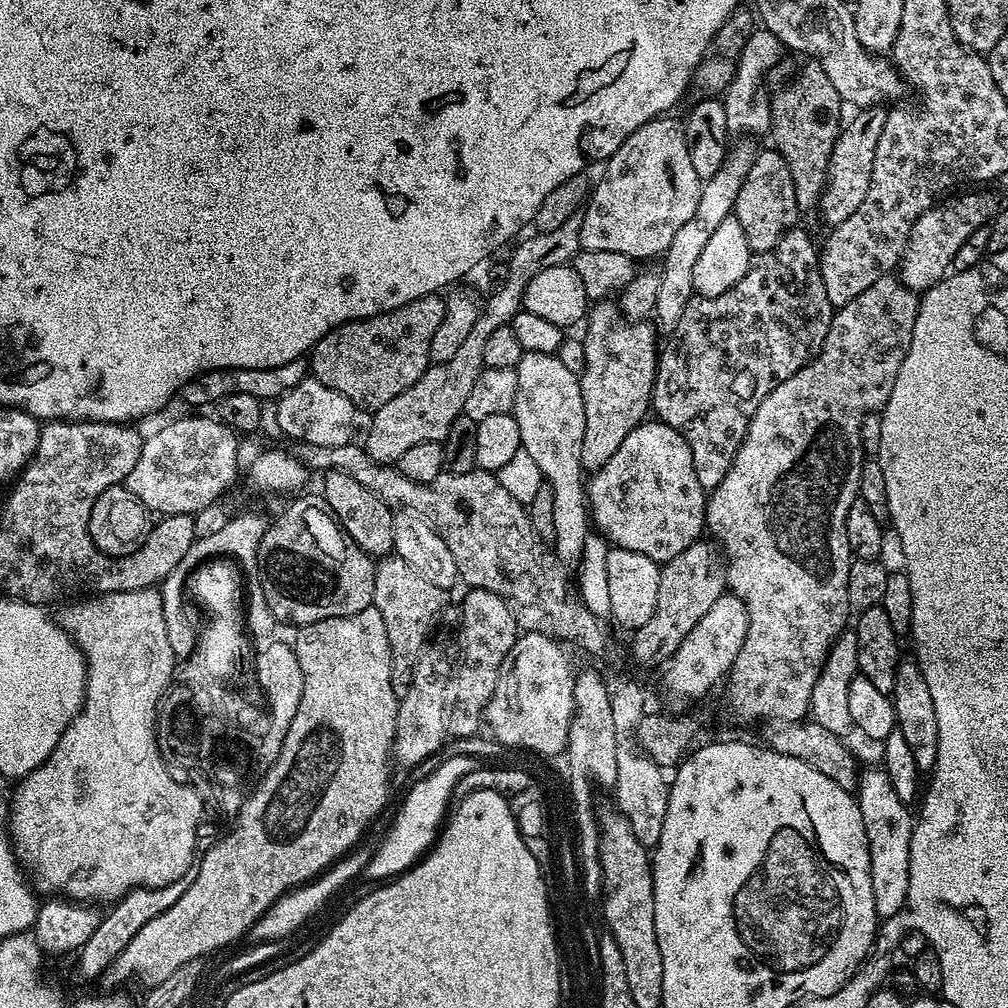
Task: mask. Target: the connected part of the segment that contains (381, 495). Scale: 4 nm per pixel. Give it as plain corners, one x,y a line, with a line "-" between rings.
300,442
295,448
296,459
313,473
341,472
354,478
354,482
366,486
366,490
370,490
370,494
374,494
374,498
378,498
388,508
413,512
416,516
421,516
439,534
442,542
446,542
446,550
454,554
457,577
463,583
465,580
469,589
490,590
498,594
498,598
511,604
514,622
521,633
537,632
549,636
551,640
567,642
569,645
586,650
609,650
607,627
595,618
571,587
568,589
568,576
563,572
565,569
557,560
555,551
550,550
549,545
536,536
531,528
531,518
525,505
519,504
507,492
499,475
479,470
466,473
453,471
451,474
441,474
434,482
423,484
410,482
406,474
402,474
391,464
374,462
356,442
342,446
314,446

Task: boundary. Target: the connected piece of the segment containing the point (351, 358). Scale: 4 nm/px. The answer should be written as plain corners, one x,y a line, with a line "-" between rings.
439,295
414,298
414,302
406,302
406,306
398,306
389,312
371,316
365,320
352,320
349,324
338,326
330,330
318,343
312,347
310,353
311,379
322,382
322,386
330,386
330,390
338,390
357,409
375,410
386,406
390,398
398,398
402,390
414,386
418,378
422,378
424,371
430,366
430,338
434,338
434,330
442,322
444,301

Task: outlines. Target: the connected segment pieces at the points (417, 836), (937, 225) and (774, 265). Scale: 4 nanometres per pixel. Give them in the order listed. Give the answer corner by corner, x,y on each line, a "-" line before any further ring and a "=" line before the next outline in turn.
452,756
449,760
442,761
421,784
414,785
408,804
401,806
392,829
387,830
384,836
388,844
382,839
379,841
377,852
373,854
372,861
364,868
365,874
384,876
380,878
395,878
417,863
429,851
430,845
437,839
438,829
445,823
444,807
452,796
451,788
459,782
460,776
474,771
475,768
474,761
467,760
464,756
=
976,190
969,192
972,192
969,196
953,195
948,198
953,200
945,199
943,202
937,202
914,222
908,245
904,247
904,255
900,257
898,265
898,279
907,288
927,290
934,287
939,280
949,275
954,254
958,254
958,246
962,246
962,242
966,242
970,234
974,234
974,230
983,228
989,223
987,198
979,196
=
800,226
789,228
770,250
755,253
746,274
742,274
742,282
730,286
730,290
726,290
726,294
718,294
718,298
693,295
689,300
686,310
682,310
682,318
678,318
678,326
672,329
667,337
667,340
669,339
668,345
665,348
663,345
659,349
656,383
652,385
650,408
653,413
657,412
660,415
657,416
659,423
668,424
678,434
682,434
682,438
690,446
694,474
703,488
714,489
718,486
718,482
722,482
722,478
726,478
726,474
738,454
740,443
744,441
746,430
754,418
754,410
758,410
762,398
766,398
766,394
770,394
770,390
774,390
774,386
786,382
786,378
790,378
790,374
798,374
798,370
802,370
802,366
809,364
822,350
822,342
826,342
826,334
830,330
833,311
834,306
830,302
830,298
826,298
826,286
822,286
817,245
812,245
811,238
800,229

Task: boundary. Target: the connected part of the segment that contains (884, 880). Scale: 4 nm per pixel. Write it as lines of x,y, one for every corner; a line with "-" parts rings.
868,766
859,773
859,787
856,788
854,795
860,806
862,826
866,830
870,850
870,882
874,890
874,910
880,918
897,916
904,908
906,894
910,890
910,838
914,823
913,813
911,816
908,813
909,805
904,804
902,798
898,798
898,794
894,794
894,786
890,786
890,778
880,766

